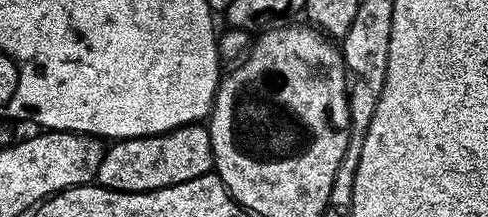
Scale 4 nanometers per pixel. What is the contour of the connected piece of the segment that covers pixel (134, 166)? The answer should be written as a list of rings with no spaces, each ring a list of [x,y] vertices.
[[[202,124],[177,126],[166,134],[151,138],[123,138],[102,155],[97,181],[110,190],[123,190],[129,194],[145,190],[168,188],[214,170],[214,153],[209,129]]]

